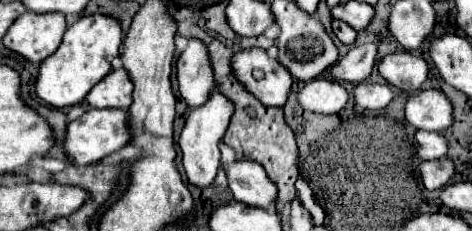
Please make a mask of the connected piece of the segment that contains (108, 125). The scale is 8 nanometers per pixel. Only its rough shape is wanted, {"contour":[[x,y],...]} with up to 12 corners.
{"contour":[[88,110],[68,124],[66,152],[94,164],[128,146],[128,110]]}

